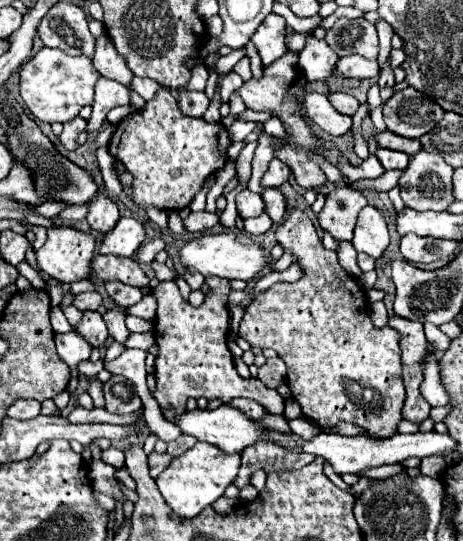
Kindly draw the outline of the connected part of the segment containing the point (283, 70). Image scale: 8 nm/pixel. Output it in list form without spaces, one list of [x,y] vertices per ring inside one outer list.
[[[287,52],[279,60],[271,62],[269,66],[265,66],[263,78],[251,78],[237,92],[241,94],[241,98],[243,98],[243,102],[245,102],[247,108],[259,110],[259,112],[269,112],[271,116],[277,116],[283,122],[287,135],[280,139],[283,142],[282,147],[275,154],[275,157],[283,160],[293,170],[297,184],[301,188],[321,188],[327,182],[327,178],[325,178],[321,166],[313,158],[317,154],[325,156],[323,148],[319,146],[319,138],[313,134],[311,126],[305,122],[305,116],[301,112],[301,106],[299,106],[297,98],[289,96],[289,88],[293,86],[293,80],[297,80],[299,74],[301,74],[297,62],[299,62],[299,54]]]

